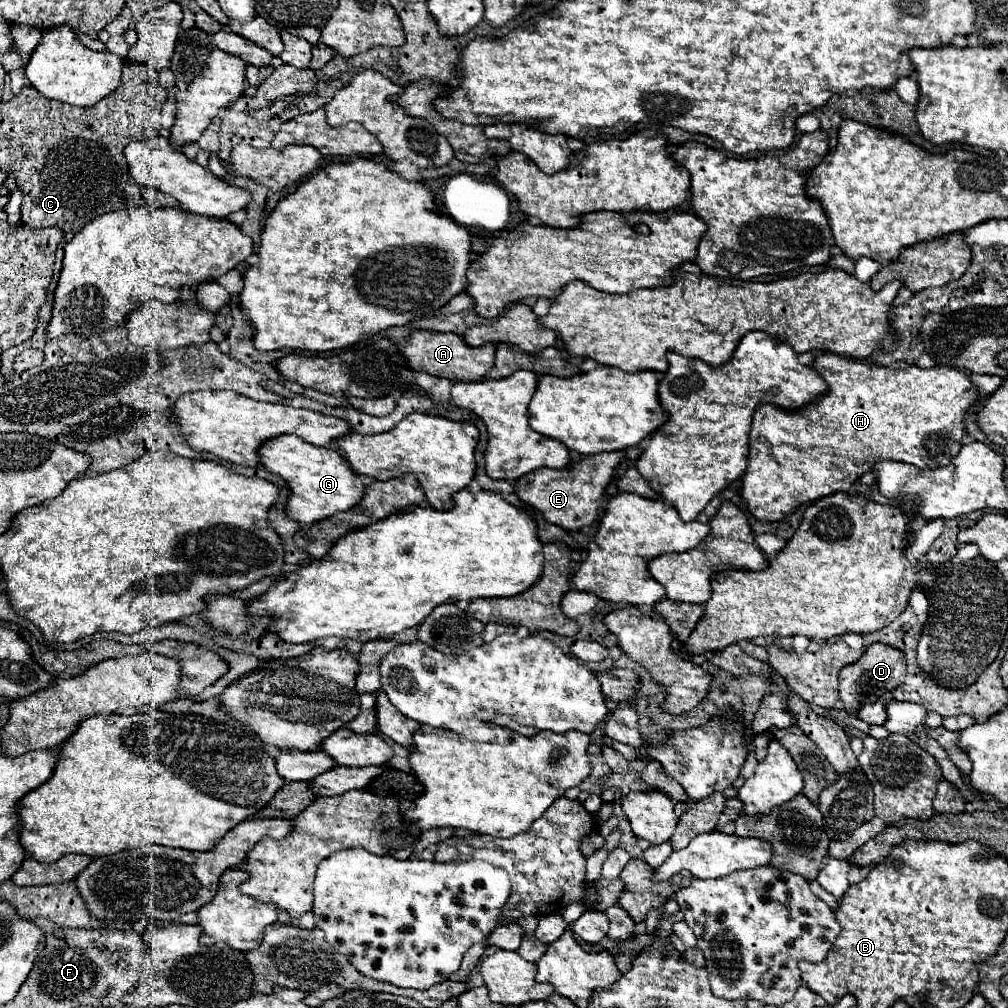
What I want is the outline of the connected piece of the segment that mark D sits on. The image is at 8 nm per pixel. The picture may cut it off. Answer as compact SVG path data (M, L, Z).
M879 642L871 644L857 662L843 666L839 672L839 696L845 704L845 710L849 714L855 714L861 704L875 702L883 694L893 692L905 680L905 674L907 674L907 662L899 648L879 644Z

